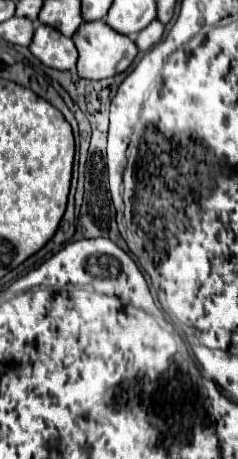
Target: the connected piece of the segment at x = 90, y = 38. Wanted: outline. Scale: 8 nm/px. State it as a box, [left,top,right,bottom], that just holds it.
[72,21,138,79]

